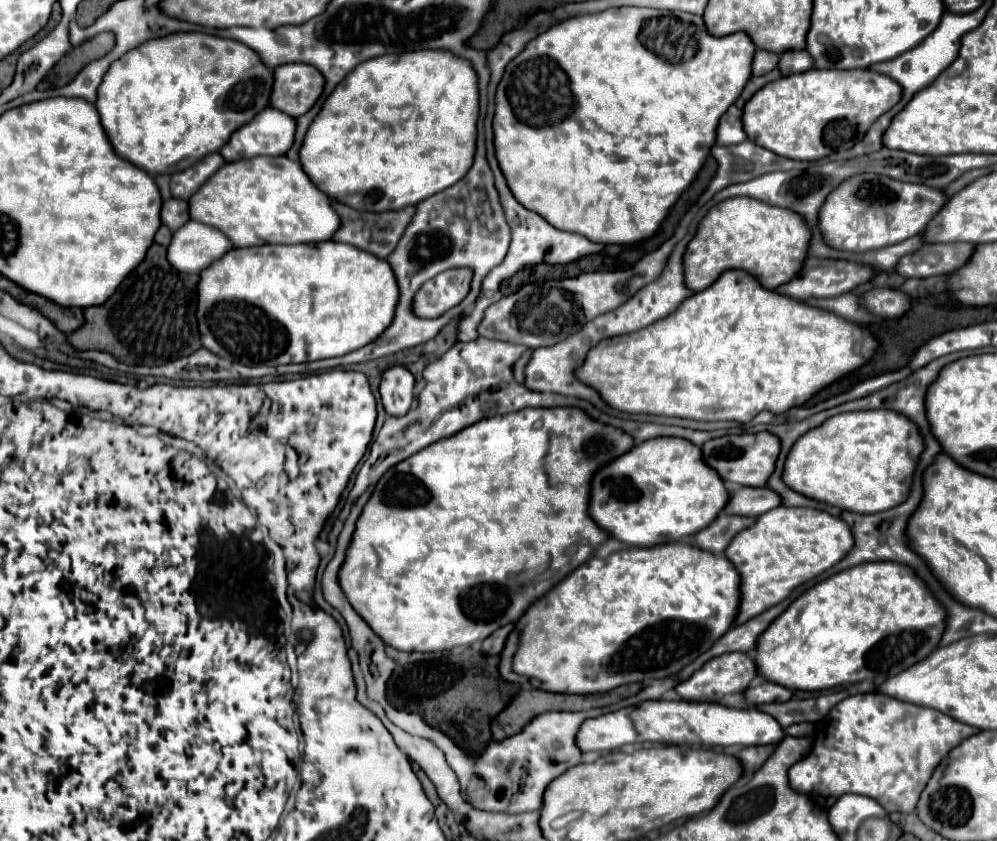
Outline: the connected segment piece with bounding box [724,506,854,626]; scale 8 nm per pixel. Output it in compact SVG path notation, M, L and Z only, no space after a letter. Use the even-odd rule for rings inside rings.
M778 506L762 516L750 528L738 532L726 548L726 558L740 574L740 604L734 626L748 622L772 604L782 602L798 586L832 568L854 546L852 532L840 518L814 508Z

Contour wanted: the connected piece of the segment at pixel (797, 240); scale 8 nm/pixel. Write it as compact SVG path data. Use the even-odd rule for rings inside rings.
M728 198L700 220L696 236L690 240L682 264L684 284L692 292L708 288L726 270L744 270L764 288L774 290L788 282L806 258L810 230L800 216L786 208L776 208L752 198Z

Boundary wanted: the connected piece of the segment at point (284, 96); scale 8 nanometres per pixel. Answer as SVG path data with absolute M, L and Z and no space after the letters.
M284 64L274 70L270 106L298 118L306 114L324 88L320 72L308 64Z

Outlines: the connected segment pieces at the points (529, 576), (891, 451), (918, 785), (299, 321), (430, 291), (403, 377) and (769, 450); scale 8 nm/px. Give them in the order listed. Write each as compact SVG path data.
M526 408L524 412L480 420L478 424L456 432L456 436L438 440L436 444L420 450L408 460L402 460L400 464L392 466L378 480L370 500L366 502L358 518L356 530L346 550L346 560L338 572L338 582L344 596L348 598L352 608L360 612L360 616L376 632L376 636L382 638L384 644L402 652L442 652L452 650L456 646L470 646L478 640L488 638L498 628L514 624L532 602L544 596L568 572L584 564L592 556L594 548L598 548L608 538L608 534L604 534L602 528L598 528L598 524L588 516L590 478L598 468L628 452L632 446L632 436L602 422L594 422L578 408Z
M892 410L844 412L844 414L836 414L828 418L818 428L808 430L794 442L784 462L782 482L806 498L836 506L840 510L858 512L858 514L884 512L906 500L908 488L912 482L912 472L922 448L924 444L922 444L922 436L918 428L912 422L908 422L906 416L898 412L892 412Z
M880 692L856 694L842 700L840 704L836 704L836 708L830 710L826 718L826 734L820 734L820 738L814 740L812 752L788 770L790 788L798 794L806 794L824 810L830 808L842 794L852 792L852 794L870 796L888 814L890 812L908 814L908 812L914 812L920 792L924 790L924 784L930 780L934 766L954 746L958 746L964 738L970 738L972 734L976 734L976 728L966 726L946 714L940 714L938 710L898 702Z
M332 240L318 242L318 244L294 244L294 246L280 246L280 244L266 244L266 246L250 246L250 248L232 248L214 264L200 272L198 280L198 306L196 306L196 320L200 342L206 350L222 356L230 362L238 362L244 366L278 366L278 364L300 364L300 362L314 362L324 358L334 358L340 354L348 354L370 344L378 338L394 318L394 306L398 302L398 284L394 272L386 260L376 260L376 256L368 256L368 252L360 252L348 244L336 244Z
M454 268L428 280L412 300L412 312L420 318L436 318L464 300L470 290L472 272Z
M392 366L382 374L380 396L390 416L404 416L414 400L414 376L404 366Z
M758 432L758 434L732 434L732 436L722 436L708 440L702 444L702 458L704 462L718 472L718 476L726 482L736 482L742 486L764 486L768 476L774 472L774 462L780 452L780 442L776 436L768 432Z

